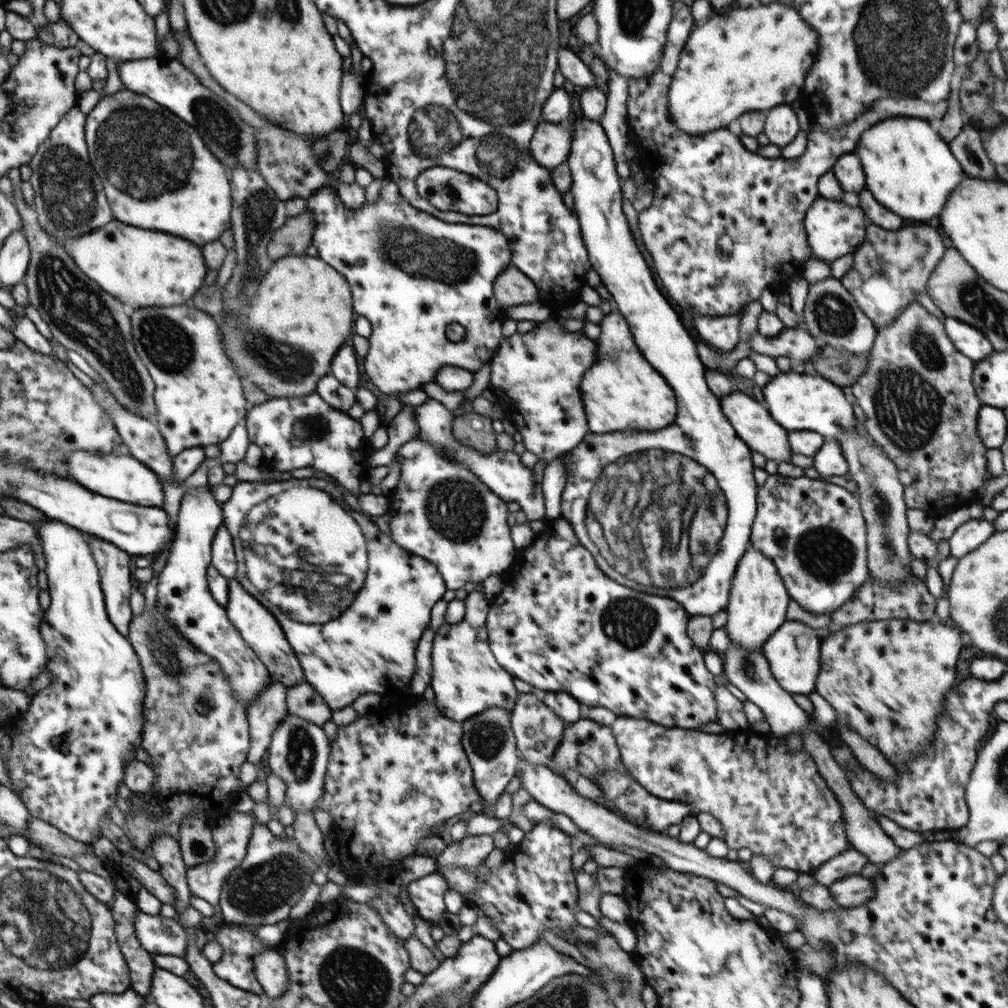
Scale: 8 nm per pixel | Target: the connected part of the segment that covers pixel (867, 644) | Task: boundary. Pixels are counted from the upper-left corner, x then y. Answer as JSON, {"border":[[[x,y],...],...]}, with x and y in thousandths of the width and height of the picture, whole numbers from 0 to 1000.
{"border":[[[900,613],[858,615],[821,628],[814,636],[814,662],[809,687],[815,689],[830,707],[828,727],[841,720],[880,752],[888,762],[909,749],[922,745],[929,715],[936,705],[940,684],[950,678],[948,656],[954,645],[954,626],[930,616],[909,617]]]}

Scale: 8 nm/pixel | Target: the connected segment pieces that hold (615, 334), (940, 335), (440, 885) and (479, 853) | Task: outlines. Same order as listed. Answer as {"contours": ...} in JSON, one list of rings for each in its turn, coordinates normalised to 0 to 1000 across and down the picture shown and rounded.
{"contours":[[[[606,310],[599,313],[598,316],[593,320],[596,325],[594,333],[594,358],[589,361],[585,367],[581,368],[580,373],[576,377],[576,393],[577,401],[579,401],[579,409],[581,409],[581,419],[583,419],[583,425],[585,429],[590,431],[609,430],[611,428],[655,428],[659,425],[665,424],[665,421],[669,420],[672,411],[672,396],[667,384],[661,379],[661,376],[637,353],[637,350],[633,347],[631,340],[629,339],[627,330],[625,329],[623,320],[616,311]]],[[[910,299],[904,300],[897,308],[879,324],[875,323],[871,328],[866,341],[866,344],[862,348],[862,362],[858,371],[855,374],[851,374],[849,379],[844,382],[847,394],[851,398],[851,403],[856,407],[859,414],[857,425],[859,429],[867,436],[867,438],[874,442],[876,447],[880,450],[881,455],[889,461],[891,465],[891,471],[893,472],[893,478],[897,483],[897,498],[902,505],[911,506],[933,506],[937,502],[942,502],[950,496],[956,496],[956,494],[962,494],[966,492],[976,478],[986,475],[986,471],[980,469],[979,458],[979,446],[972,434],[970,434],[970,411],[975,400],[970,396],[969,389],[967,388],[964,372],[967,362],[966,357],[962,357],[959,353],[956,353],[949,345],[944,341],[942,334],[938,330],[938,323],[935,317],[925,313],[919,306],[917,306]]],[[[431,865],[404,879],[409,898],[414,908],[423,914],[435,917],[443,905],[440,886],[445,883],[444,874],[436,865]]],[[[463,828],[456,834],[450,834],[433,850],[434,857],[446,861],[459,861],[472,866],[473,861],[490,843],[488,828]]]]}

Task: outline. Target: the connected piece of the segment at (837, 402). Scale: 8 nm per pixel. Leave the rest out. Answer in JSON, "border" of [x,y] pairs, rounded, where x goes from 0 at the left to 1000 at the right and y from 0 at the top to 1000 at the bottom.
{"border":[[[785,367],[774,369],[755,388],[762,401],[760,407],[780,429],[802,427],[815,432],[817,436],[831,436],[849,422],[845,401],[839,397],[835,384],[813,371],[806,373]]]}

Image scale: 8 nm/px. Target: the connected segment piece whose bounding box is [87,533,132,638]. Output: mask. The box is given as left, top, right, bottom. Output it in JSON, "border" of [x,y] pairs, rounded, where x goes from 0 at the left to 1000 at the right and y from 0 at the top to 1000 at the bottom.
{"border":[[[86,530],[89,536],[93,556],[99,564],[100,582],[104,588],[104,603],[108,614],[127,633],[127,621],[131,621],[131,607],[129,607],[129,549],[116,544],[115,541],[99,536],[95,532]]]}

